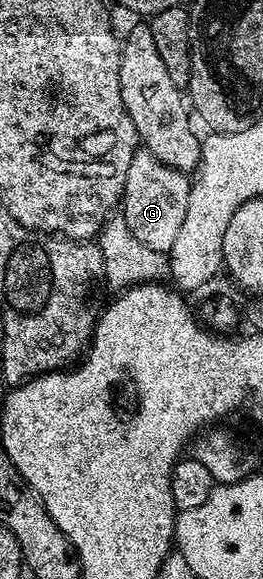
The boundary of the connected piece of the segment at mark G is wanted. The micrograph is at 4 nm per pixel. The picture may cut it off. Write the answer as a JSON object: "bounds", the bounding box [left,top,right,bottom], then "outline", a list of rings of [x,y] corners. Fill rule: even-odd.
{"bounds":[121,151,191,254],"outline":[[[137,151],[131,156],[127,174],[123,180],[121,194],[121,216],[123,222],[153,251],[170,254],[173,239],[177,239],[177,231],[181,231],[181,223],[185,223],[185,207],[191,194],[191,181],[188,174],[177,171],[146,151]]]}

